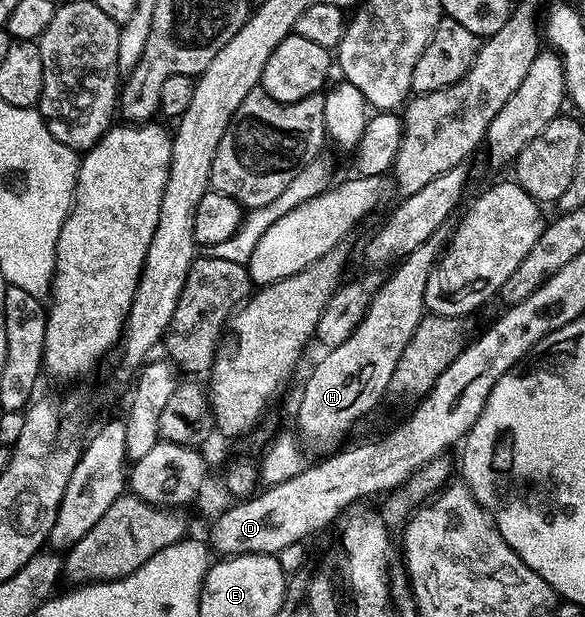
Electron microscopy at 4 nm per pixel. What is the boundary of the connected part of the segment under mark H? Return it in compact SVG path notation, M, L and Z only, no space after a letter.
M446 229L438 230L433 232L433 236L429 236L425 244L421 244L421 248L413 248L413 252L409 252L406 258L394 267L395 275L392 278L388 277L373 296L371 306L357 324L353 334L349 336L349 340L345 340L345 344L337 344L337 348L327 350L324 358L312 368L311 375L308 376L307 383L299 394L299 411L295 414L295 422L300 430L298 433L308 447L323 446L326 442L342 443L344 441L342 438L382 400L383 393L386 395L390 391L393 368L397 368L397 360L401 360L405 344L409 344L417 324L425 316L425 284L448 238Z

